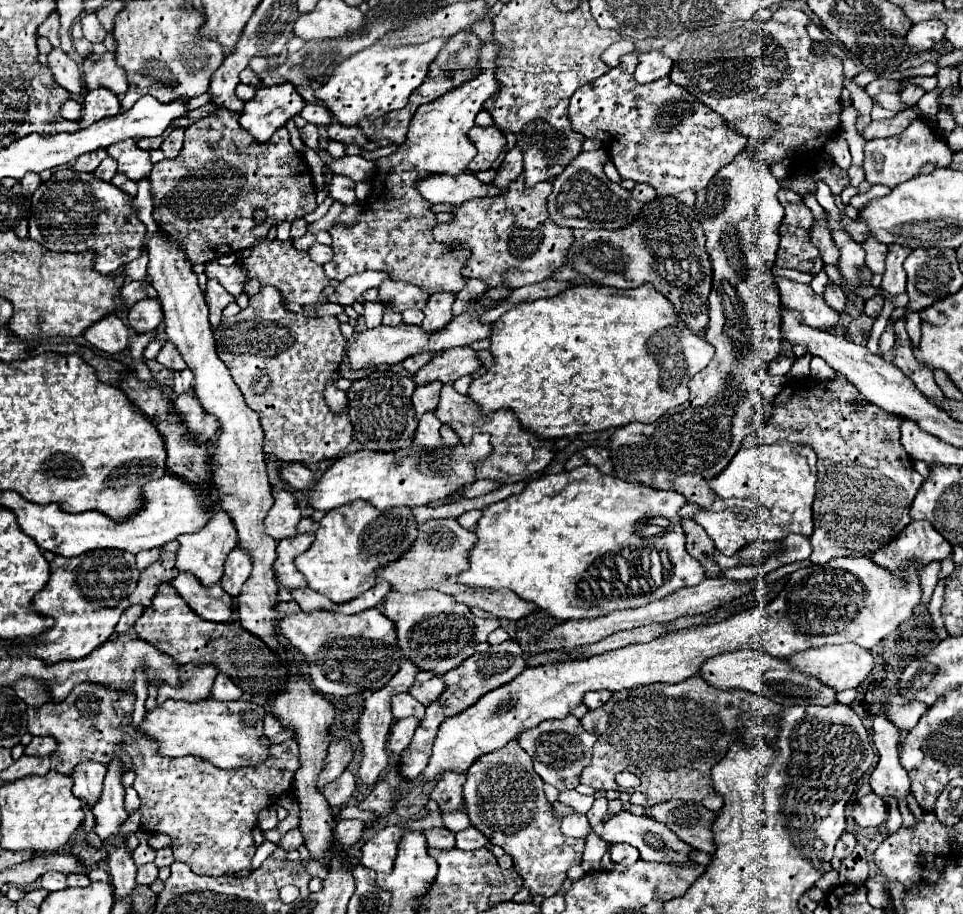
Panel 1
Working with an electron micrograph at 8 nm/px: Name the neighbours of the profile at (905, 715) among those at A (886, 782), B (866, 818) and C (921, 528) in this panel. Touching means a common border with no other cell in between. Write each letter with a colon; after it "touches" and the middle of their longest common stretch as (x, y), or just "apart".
A: touches (890, 721)
B: apart
C: apart

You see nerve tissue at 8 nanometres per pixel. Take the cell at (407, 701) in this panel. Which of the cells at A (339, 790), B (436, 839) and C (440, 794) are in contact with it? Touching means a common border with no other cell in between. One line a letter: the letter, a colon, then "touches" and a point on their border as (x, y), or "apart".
A: apart
B: apart
C: apart

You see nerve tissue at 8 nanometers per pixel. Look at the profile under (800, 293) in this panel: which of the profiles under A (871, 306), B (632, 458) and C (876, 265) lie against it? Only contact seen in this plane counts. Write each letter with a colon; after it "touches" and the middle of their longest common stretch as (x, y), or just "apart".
A: apart
B: touches (779, 292)
C: apart

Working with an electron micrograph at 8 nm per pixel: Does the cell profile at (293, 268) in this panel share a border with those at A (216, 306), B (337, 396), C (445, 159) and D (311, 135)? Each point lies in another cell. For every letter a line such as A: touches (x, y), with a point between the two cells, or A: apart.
A: apart
B: apart
C: touches (325, 273)
D: apart

